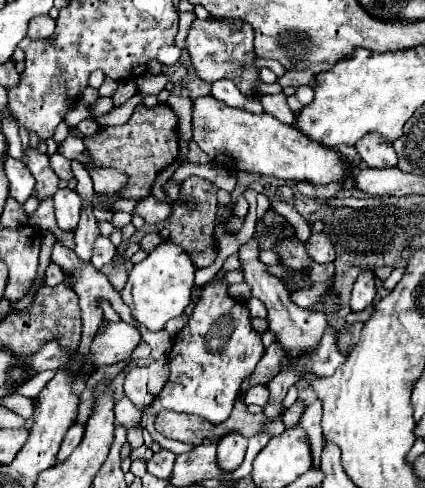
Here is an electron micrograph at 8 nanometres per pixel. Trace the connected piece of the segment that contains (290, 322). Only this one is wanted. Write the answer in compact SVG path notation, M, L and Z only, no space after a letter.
M248 242L240 248L238 252L240 262L244 264L244 282L252 288L252 296L256 296L258 300L262 300L266 304L268 316L268 330L276 336L276 340L284 346L284 350L288 352L290 358L300 358L300 354L308 354L308 350L316 350L316 342L320 342L320 334L324 334L328 322L326 316L322 312L310 310L310 308L300 308L298 304L294 304L290 300L290 292L288 288L284 288L284 284L266 272L266 266L258 260L258 244L256 242Z

